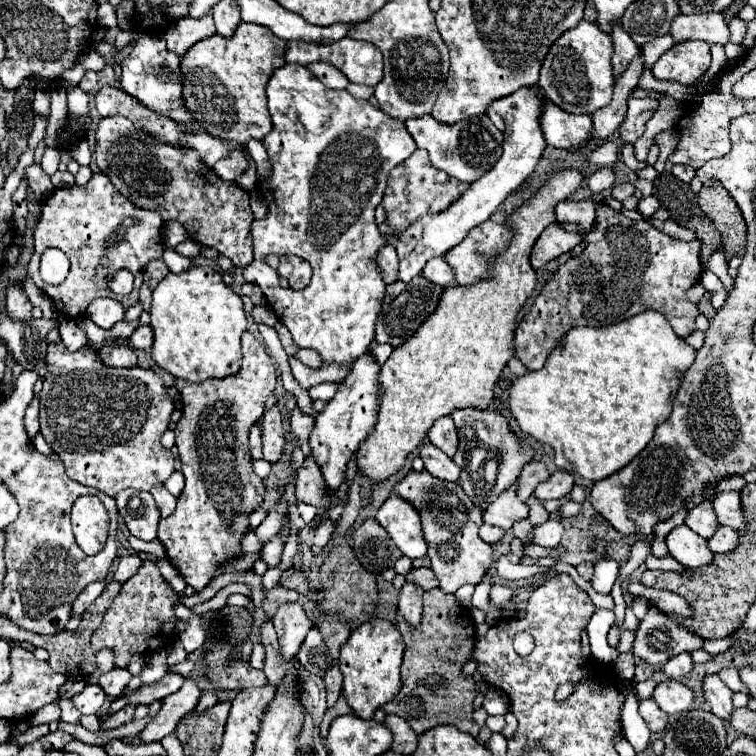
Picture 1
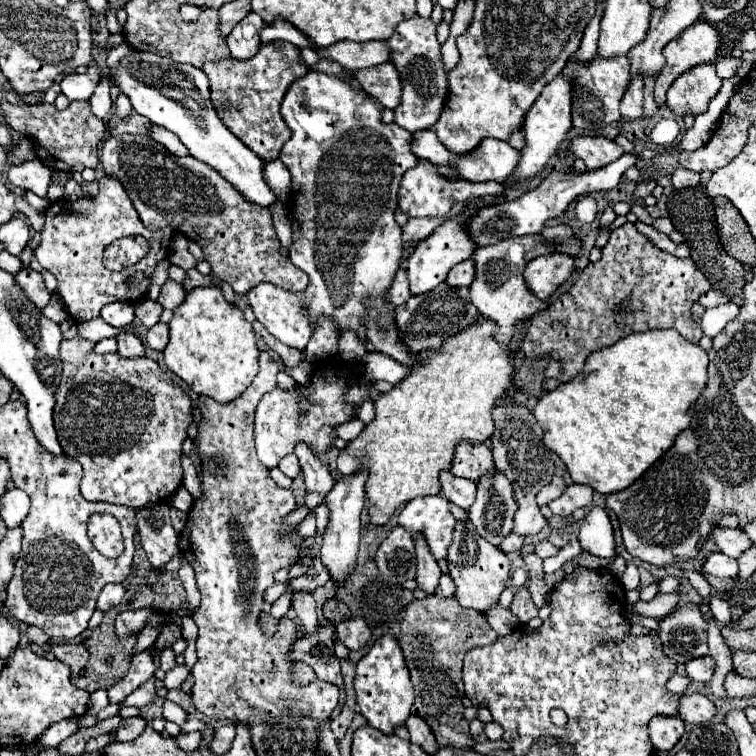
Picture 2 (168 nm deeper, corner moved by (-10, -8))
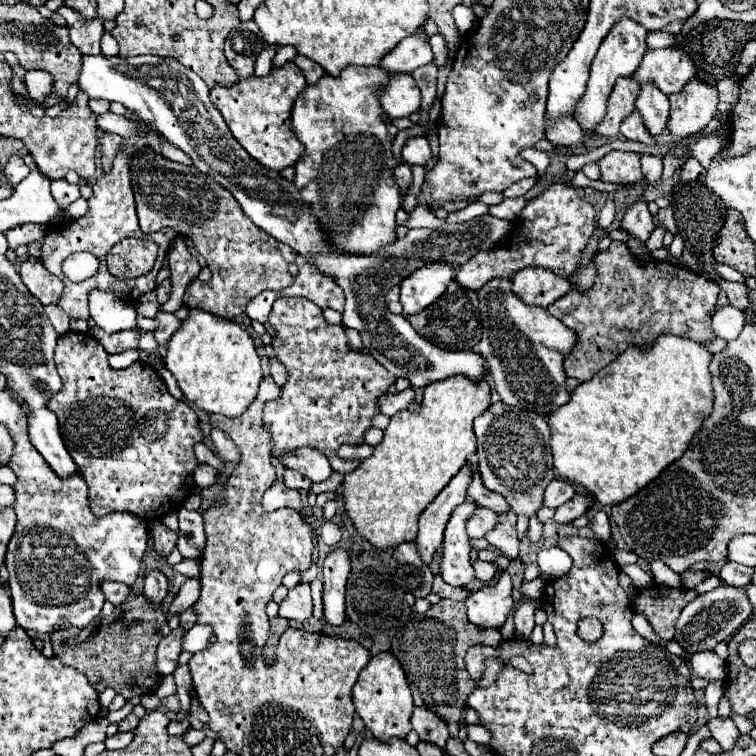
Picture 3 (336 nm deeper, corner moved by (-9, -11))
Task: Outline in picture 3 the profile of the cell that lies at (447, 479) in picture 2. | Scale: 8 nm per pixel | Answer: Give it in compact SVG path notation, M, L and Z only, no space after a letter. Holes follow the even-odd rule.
M478 507L478 511L474 511L474 515L466 521L466 531L470 537L484 537L492 527L496 525L496 515L494 511L486 511L484 507Z

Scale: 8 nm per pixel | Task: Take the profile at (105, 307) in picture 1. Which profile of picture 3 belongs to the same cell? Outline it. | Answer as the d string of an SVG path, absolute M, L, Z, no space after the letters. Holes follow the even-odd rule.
M92 291L88 299L90 299L92 319L106 333L136 329L140 331L140 341L154 339L152 333L146 333L138 327L138 321L136 321L138 313L132 303L122 303L122 299L118 299L114 293L108 293L108 291Z

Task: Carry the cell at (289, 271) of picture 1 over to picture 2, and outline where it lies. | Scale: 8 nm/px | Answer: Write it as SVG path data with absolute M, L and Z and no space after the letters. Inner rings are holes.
M125 134L121 138L107 138L101 148L101 164L107 174L115 176L123 188L127 190L135 210L139 212L141 222L149 230L161 230L161 228L173 228L175 232L181 232L189 240L195 240L203 248L203 258L211 264L211 286L219 286L221 282L227 282L237 294L247 294L251 288L255 288L261 282L271 282L283 290L299 292L307 284L307 274L297 270L287 256L281 254L281 244L277 240L271 212L265 208L255 208L253 204L247 204L247 200L239 200L239 192L227 184L219 172L213 168L207 168L207 164L199 164L199 160L191 160L191 156L179 158L173 156L165 146L157 144L149 136L139 134Z

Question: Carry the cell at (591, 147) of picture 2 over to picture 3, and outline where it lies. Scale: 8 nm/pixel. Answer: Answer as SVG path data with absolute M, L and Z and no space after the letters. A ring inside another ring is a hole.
M610 151L600 161L600 179L620 185L640 183L644 179L640 171L640 155L626 151Z

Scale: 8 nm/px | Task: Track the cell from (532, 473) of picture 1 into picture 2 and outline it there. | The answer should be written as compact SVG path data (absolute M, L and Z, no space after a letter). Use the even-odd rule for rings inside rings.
M553 476L551 484L547 484L545 488L541 488L541 492L537 494L537 504L539 506L545 506L545 504L553 502L555 498L559 498L565 492L565 488L567 488L565 480L561 476Z

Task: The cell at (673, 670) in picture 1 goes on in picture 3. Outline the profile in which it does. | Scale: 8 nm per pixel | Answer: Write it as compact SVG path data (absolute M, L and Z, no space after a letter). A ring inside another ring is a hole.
M702 651L698 655L692 655L690 669L694 677L702 677L706 681L724 681L726 679L726 661L720 659L714 651Z

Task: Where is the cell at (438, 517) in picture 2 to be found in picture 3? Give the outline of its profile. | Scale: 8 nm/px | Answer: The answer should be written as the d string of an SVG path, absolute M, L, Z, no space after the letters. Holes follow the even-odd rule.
M474 503L458 505L450 521L446 523L444 541L442 541L442 579L450 585L466 585L474 579L474 567L470 563L470 543L464 529L464 521L474 513Z

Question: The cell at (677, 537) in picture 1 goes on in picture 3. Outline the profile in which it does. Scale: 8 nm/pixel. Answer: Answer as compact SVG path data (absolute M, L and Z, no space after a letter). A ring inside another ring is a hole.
M726 561L720 571L720 579L732 587L746 587L750 583L750 577L752 577L750 567L740 565L740 563L732 563L732 561Z

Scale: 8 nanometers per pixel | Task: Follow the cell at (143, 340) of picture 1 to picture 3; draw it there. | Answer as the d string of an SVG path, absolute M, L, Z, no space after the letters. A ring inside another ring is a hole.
M158 311L154 319L158 321L158 327L154 331L154 339L156 339L158 347L164 347L168 343L168 339L172 337L172 333L180 327L180 319L176 319L172 313L162 313L162 311Z

